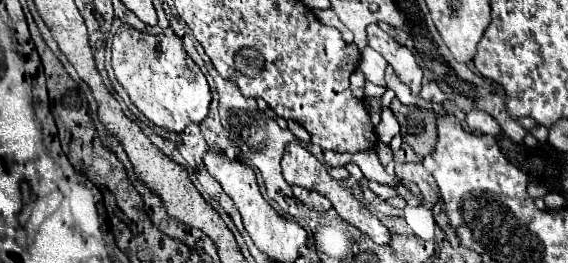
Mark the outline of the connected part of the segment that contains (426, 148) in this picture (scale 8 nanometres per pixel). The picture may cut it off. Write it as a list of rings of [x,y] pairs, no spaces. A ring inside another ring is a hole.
[[[398,99],[392,101],[390,109],[402,127],[400,135],[404,143],[408,143],[420,157],[430,155],[436,145],[436,113],[418,105],[402,105]]]

